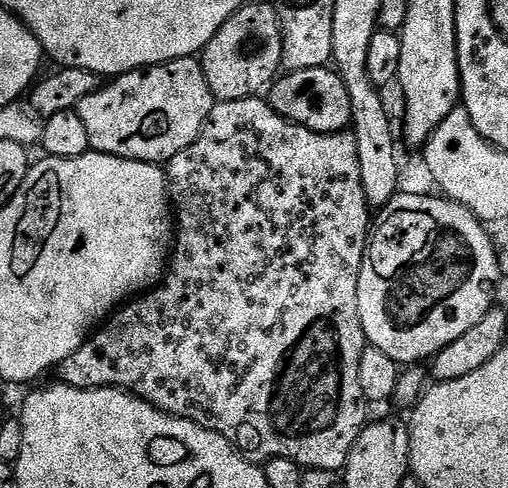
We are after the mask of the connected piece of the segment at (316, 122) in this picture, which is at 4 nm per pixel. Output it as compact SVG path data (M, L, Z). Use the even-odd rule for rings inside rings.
M329 67L286 72L278 76L267 90L267 100L280 117L316 133L343 133L353 123L351 95L347 95L343 79Z

